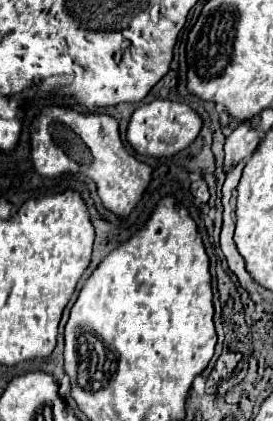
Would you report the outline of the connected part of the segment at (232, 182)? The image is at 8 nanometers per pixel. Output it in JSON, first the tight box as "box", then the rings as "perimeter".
{"box":[223,163,245,203],"perimeter":[[[239,163],[233,171],[229,171],[227,173],[227,179],[225,179],[225,183],[223,183],[223,203],[227,203],[229,199],[231,199],[231,193],[233,193],[233,189],[239,185],[239,179],[241,179],[241,169],[243,169],[243,165],[245,163]]]}

